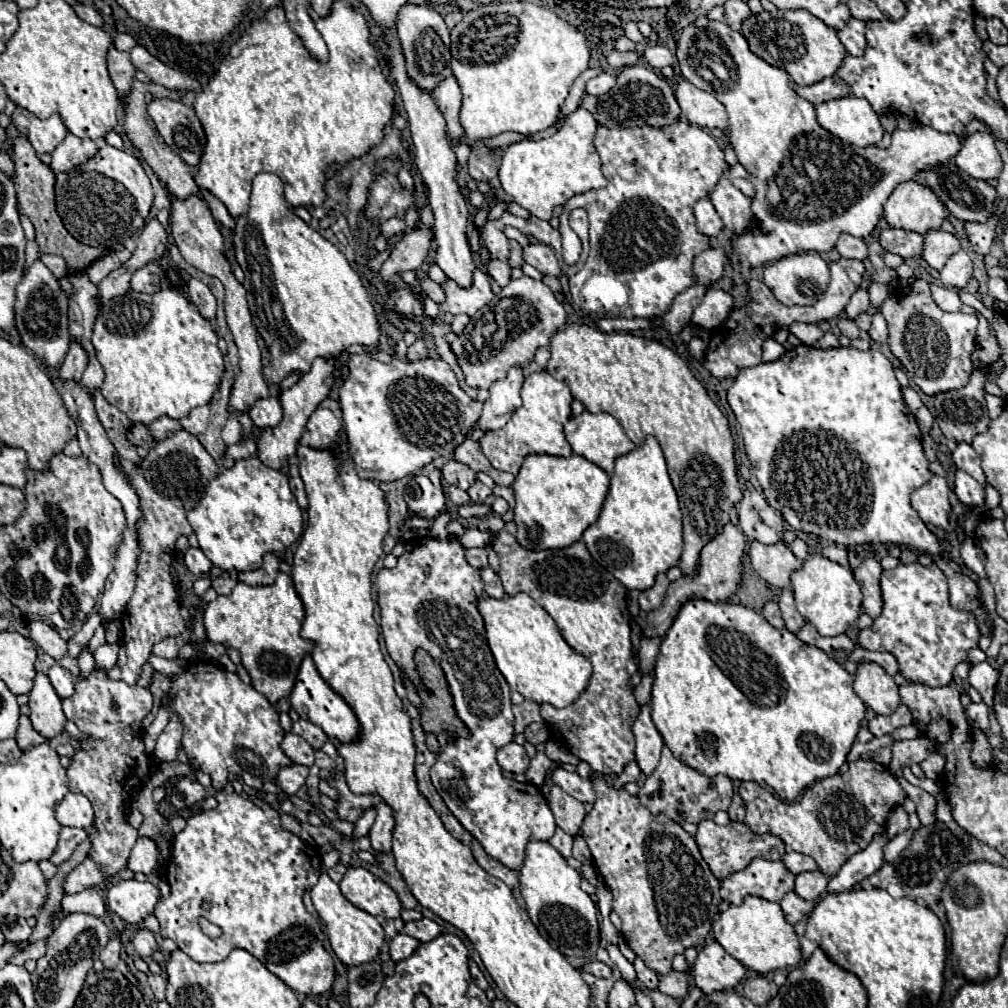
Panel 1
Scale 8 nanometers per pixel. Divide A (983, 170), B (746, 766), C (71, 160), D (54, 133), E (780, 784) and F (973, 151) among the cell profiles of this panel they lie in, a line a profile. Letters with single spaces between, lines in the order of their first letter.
A F
B E
C
D

